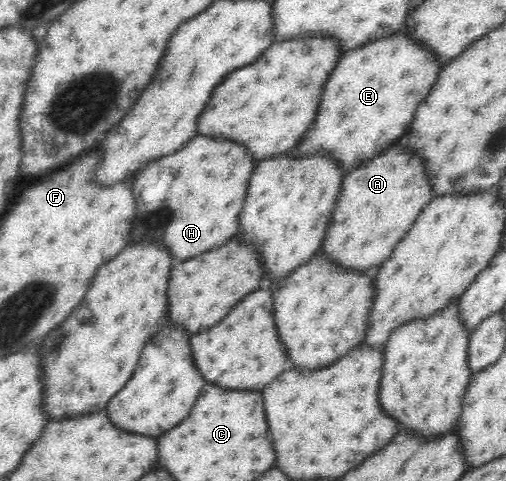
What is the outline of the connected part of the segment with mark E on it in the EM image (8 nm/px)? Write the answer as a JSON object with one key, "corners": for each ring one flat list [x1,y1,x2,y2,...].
{"corners":[[402,31,389,38,364,44,357,50,347,51,340,58,341,60,338,59,333,66,327,82,323,84,321,102,311,128,303,132,290,156,302,159,311,155,323,155,337,161,339,169,345,173,347,170,355,170,355,166,361,166,371,158,377,158,391,147,397,138,402,138,413,120,419,102,427,96,431,86,435,84,435,78,441,68,439,61,429,49,402,34]]}

